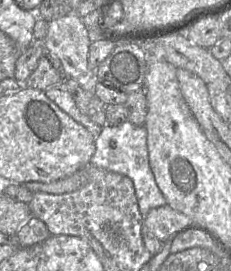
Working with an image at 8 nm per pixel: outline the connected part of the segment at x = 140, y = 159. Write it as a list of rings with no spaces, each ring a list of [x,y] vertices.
[[[129,120],[118,126],[103,126],[100,135],[95,139],[95,152],[91,157],[90,164],[125,175],[132,180],[139,210],[143,218],[151,209],[167,204],[149,165],[145,126],[134,125]]]

